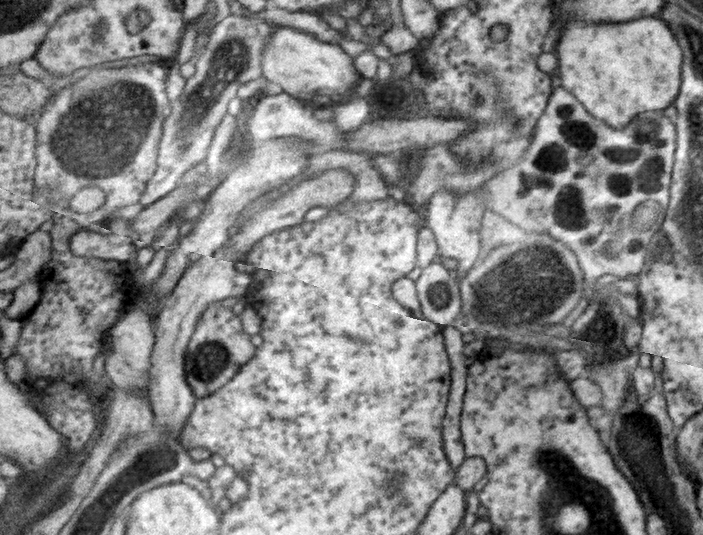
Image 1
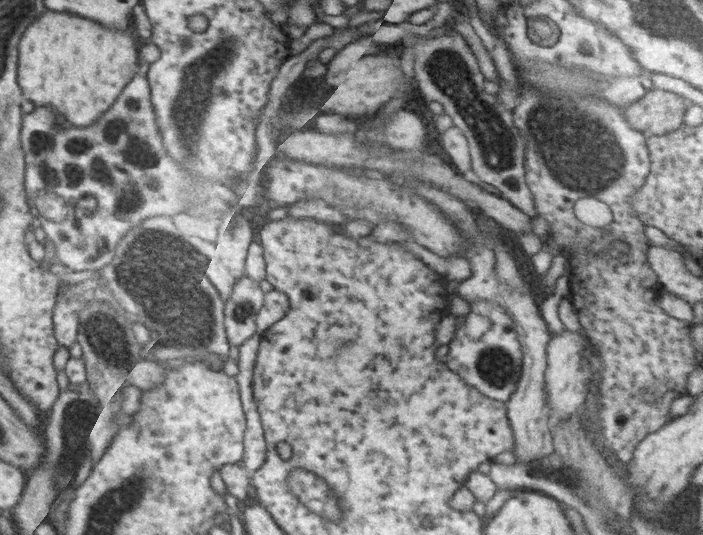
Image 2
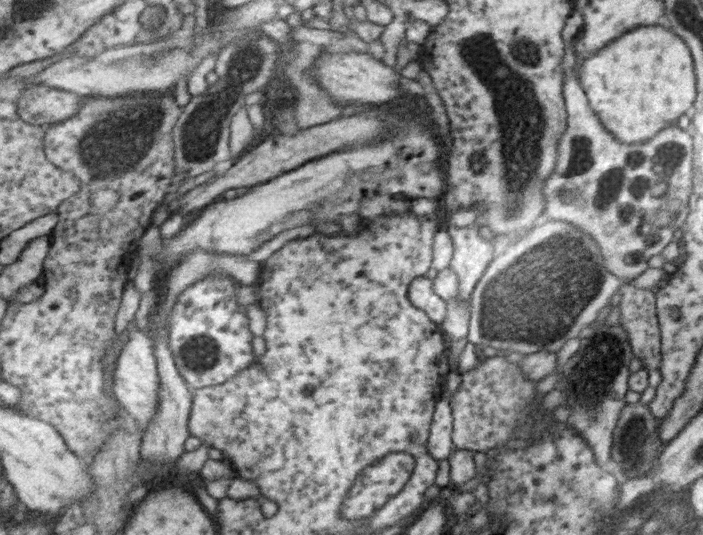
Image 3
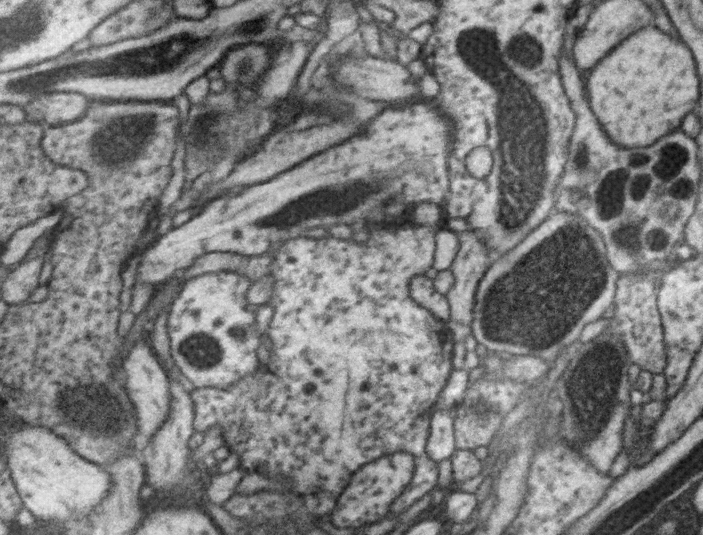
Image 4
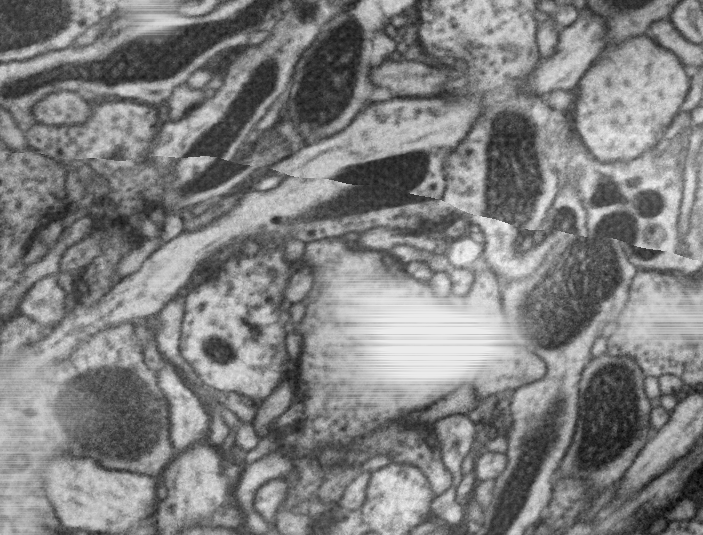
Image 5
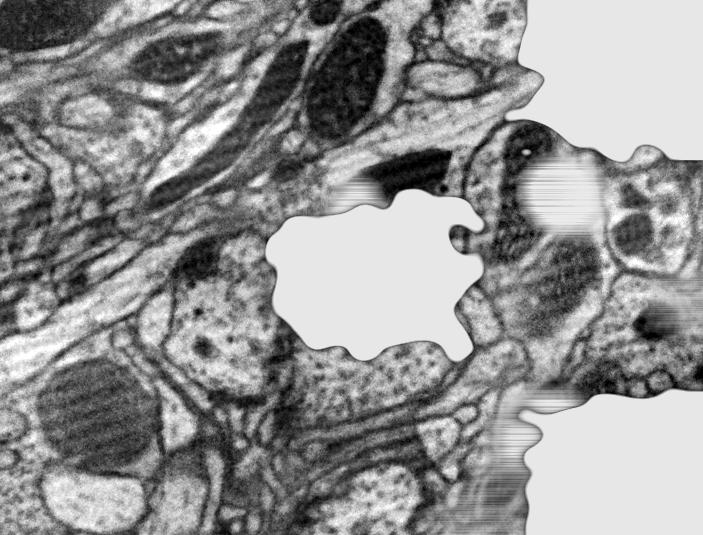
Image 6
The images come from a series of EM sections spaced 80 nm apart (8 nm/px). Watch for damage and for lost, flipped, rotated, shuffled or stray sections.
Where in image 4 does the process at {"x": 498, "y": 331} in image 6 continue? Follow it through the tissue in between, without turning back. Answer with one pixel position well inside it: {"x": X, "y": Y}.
{"x": 471, "y": 265}

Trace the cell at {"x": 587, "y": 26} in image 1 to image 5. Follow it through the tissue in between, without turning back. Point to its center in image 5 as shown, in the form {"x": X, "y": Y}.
{"x": 625, "y": 104}

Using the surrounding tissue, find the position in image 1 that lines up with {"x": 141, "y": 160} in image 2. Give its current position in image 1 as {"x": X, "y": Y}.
{"x": 557, "y": 168}

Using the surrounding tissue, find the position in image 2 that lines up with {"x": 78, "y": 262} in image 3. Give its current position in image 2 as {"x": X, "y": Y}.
{"x": 616, "y": 273}

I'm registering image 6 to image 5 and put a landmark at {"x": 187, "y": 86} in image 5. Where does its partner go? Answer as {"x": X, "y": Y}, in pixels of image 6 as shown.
{"x": 203, "y": 88}

